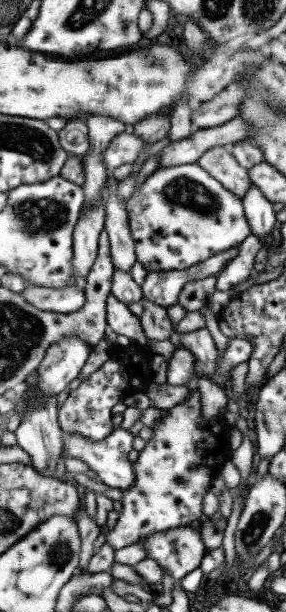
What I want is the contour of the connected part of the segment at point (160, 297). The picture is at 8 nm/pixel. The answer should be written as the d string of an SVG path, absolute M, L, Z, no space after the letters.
M230 248L220 252L204 262L198 262L186 270L170 270L170 272L150 272L142 282L142 300L152 302L164 310L178 304L178 294L182 286L190 280L204 280L208 276L216 276L224 270L224 266L238 256L238 248Z

